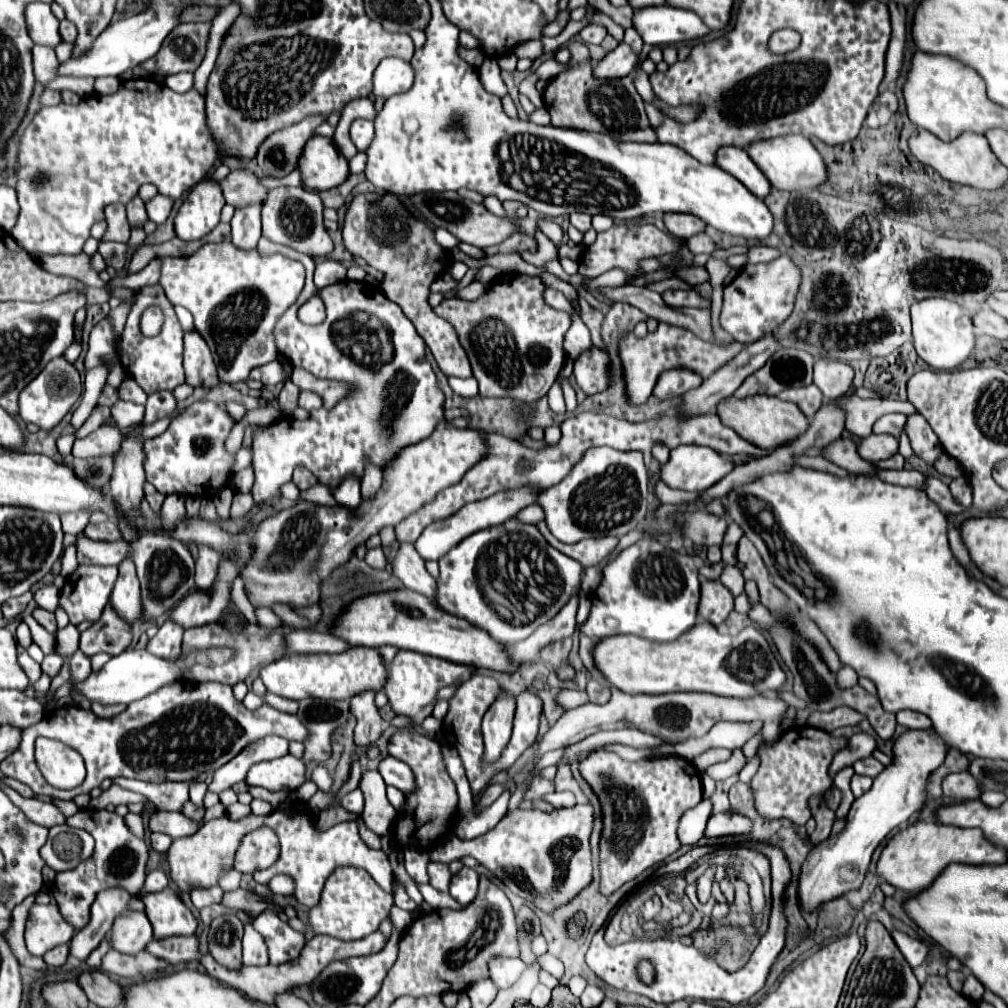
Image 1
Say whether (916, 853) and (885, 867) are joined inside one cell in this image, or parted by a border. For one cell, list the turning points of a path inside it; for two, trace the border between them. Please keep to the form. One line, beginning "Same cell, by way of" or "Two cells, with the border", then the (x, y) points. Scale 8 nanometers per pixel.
Same cell, by way of (900, 861)

